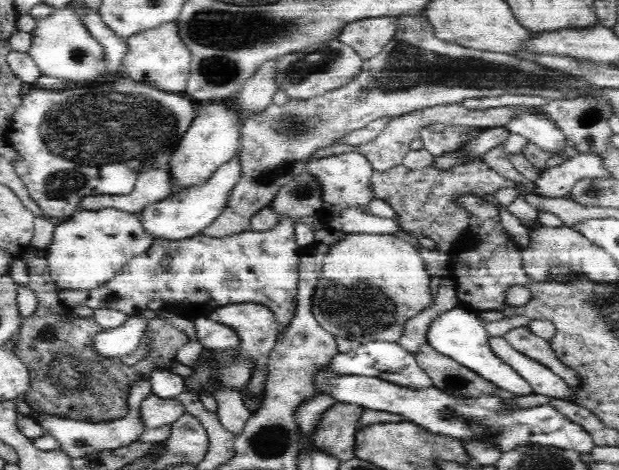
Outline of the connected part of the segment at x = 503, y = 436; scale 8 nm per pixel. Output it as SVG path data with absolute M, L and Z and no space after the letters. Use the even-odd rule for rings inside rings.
M327 364L315 374L312 388L315 392L331 394L337 403L353 402L366 409L403 415L406 421L426 429L428 433L452 437L460 442L480 437L487 440L487 444L494 444L501 453L511 452L521 445L534 444L543 448L571 449L584 454L590 453L596 446L590 433L571 421L555 405L547 403L517 408L507 404L507 399L501 397L501 393L497 396L453 396L435 385L407 388L407 385L395 384L379 376L335 376Z

